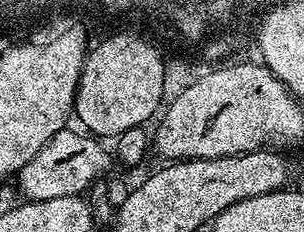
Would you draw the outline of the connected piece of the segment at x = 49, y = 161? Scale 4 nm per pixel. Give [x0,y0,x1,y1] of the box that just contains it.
[17,128,113,202]

